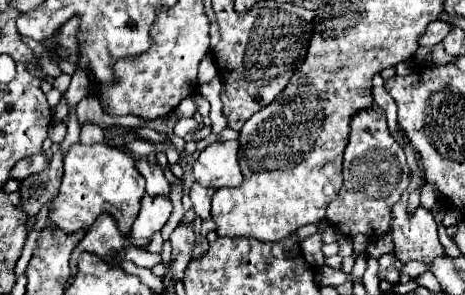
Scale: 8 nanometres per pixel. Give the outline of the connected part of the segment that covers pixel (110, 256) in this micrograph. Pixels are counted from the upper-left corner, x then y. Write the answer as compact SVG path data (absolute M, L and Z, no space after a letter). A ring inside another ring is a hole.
M103 213L101 217L97 217L95 223L89 227L87 235L75 247L75 251L71 255L71 271L73 271L73 265L75 265L81 251L97 253L107 263L117 266L119 261L125 261L125 259L133 261L141 267L149 267L149 269L153 265L161 263L161 255L153 255L145 249L135 247L123 233L119 233L115 219L109 213Z

